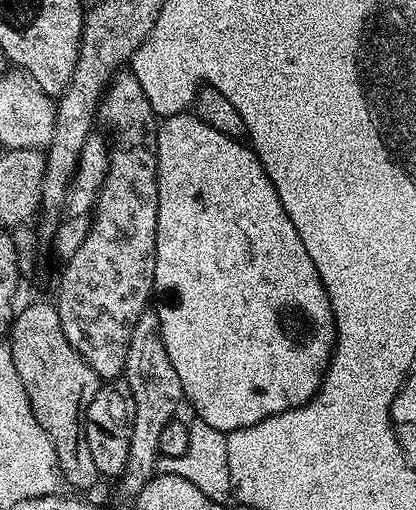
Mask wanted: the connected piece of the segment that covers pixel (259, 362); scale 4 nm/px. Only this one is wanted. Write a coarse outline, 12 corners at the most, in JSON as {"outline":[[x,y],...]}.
{"outline":[[166,116],[159,332],[198,422],[305,405],[325,285],[246,142]]}

